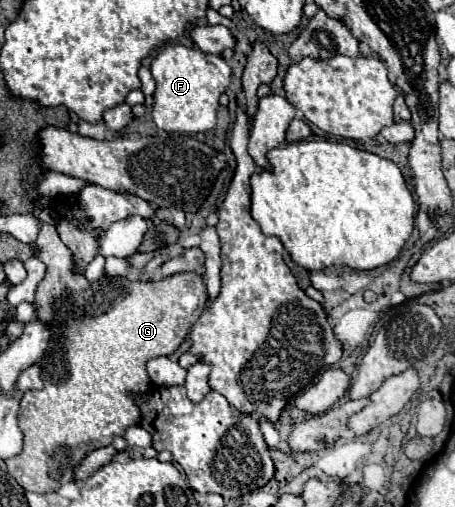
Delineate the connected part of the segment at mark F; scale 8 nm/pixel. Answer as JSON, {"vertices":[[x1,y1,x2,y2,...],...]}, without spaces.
{"vertices":[[181,44,165,46,151,62,151,74,157,84,153,120,165,132,207,132,215,128,219,96,229,86,231,68,217,54,205,54,199,48]]}

